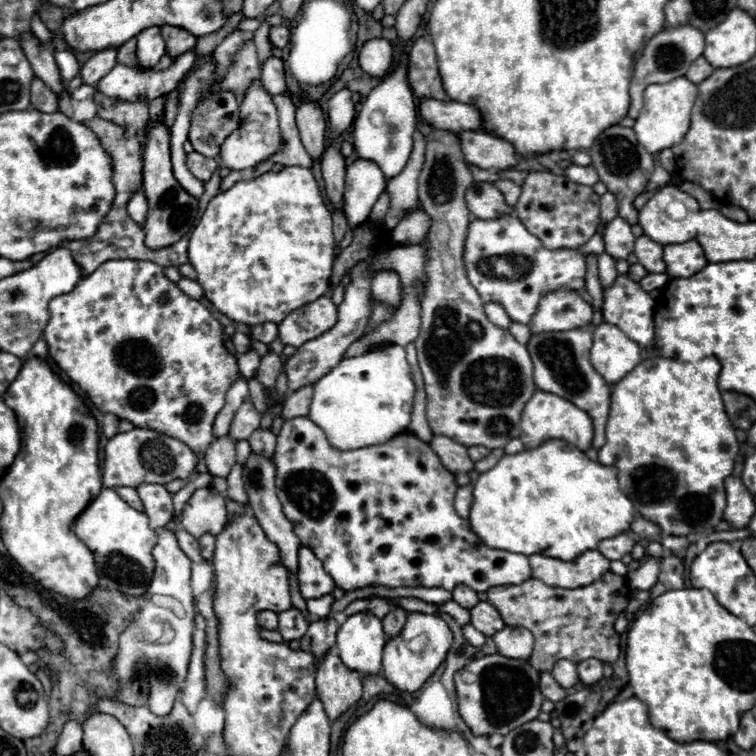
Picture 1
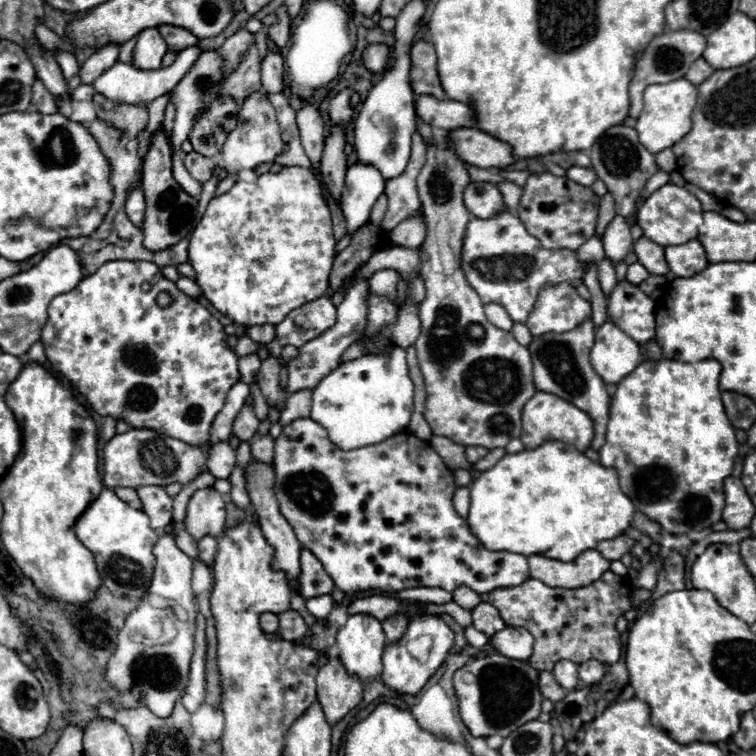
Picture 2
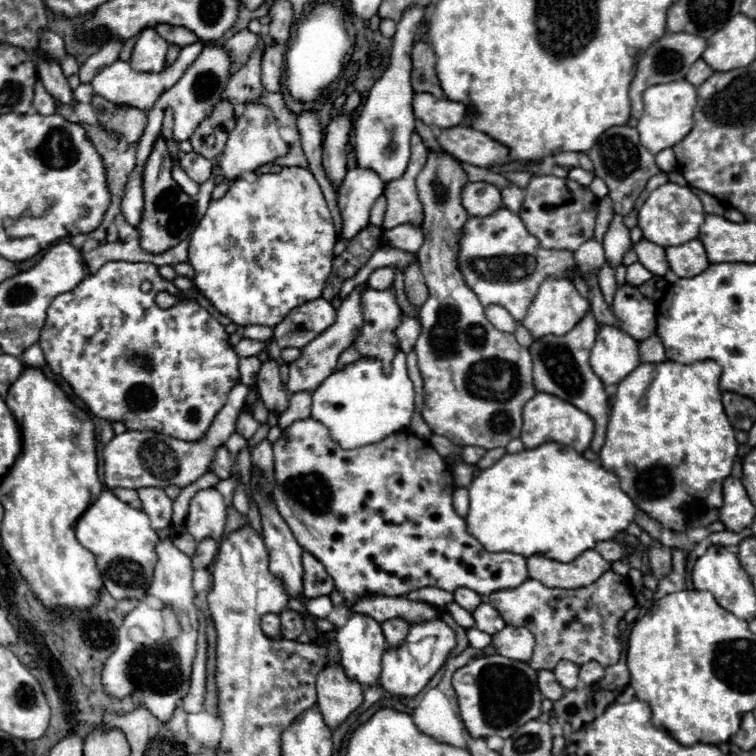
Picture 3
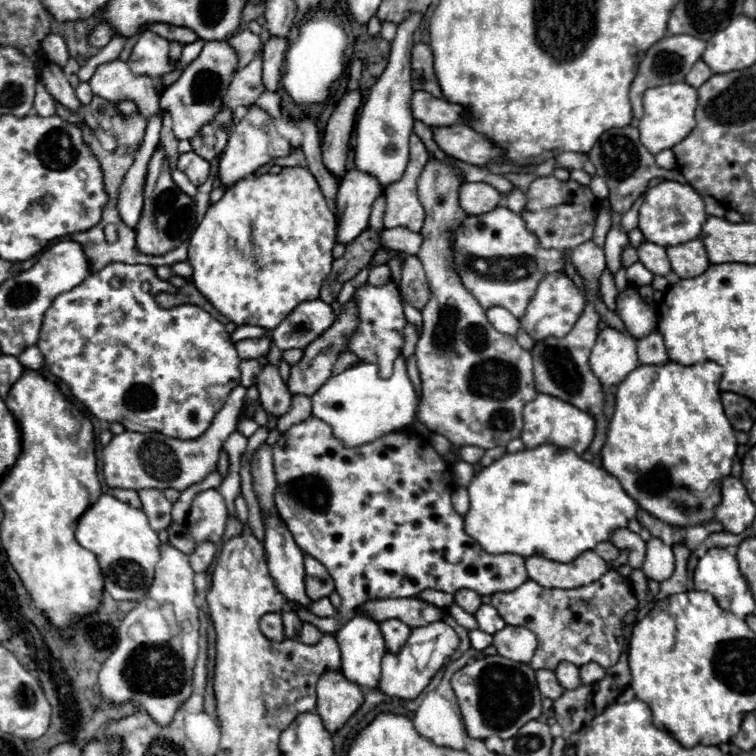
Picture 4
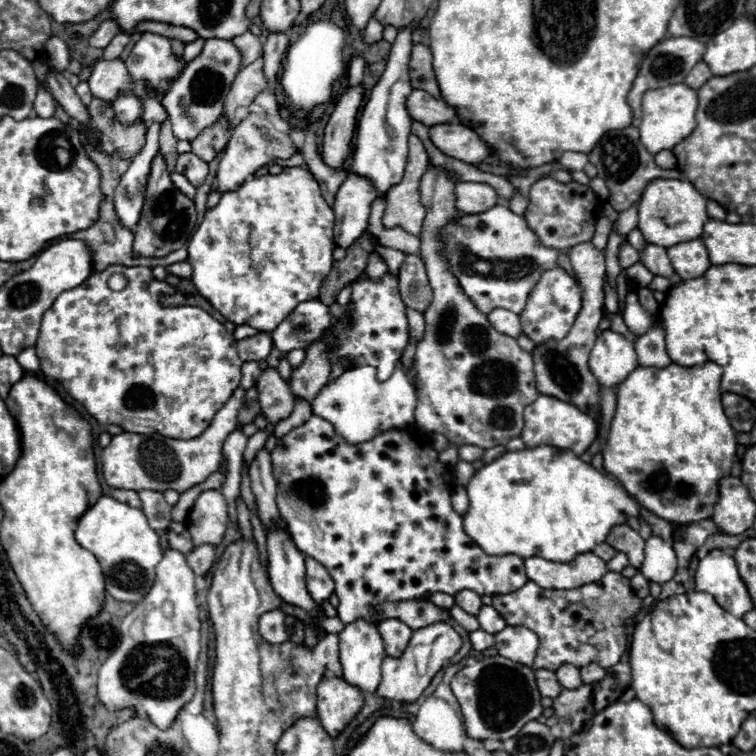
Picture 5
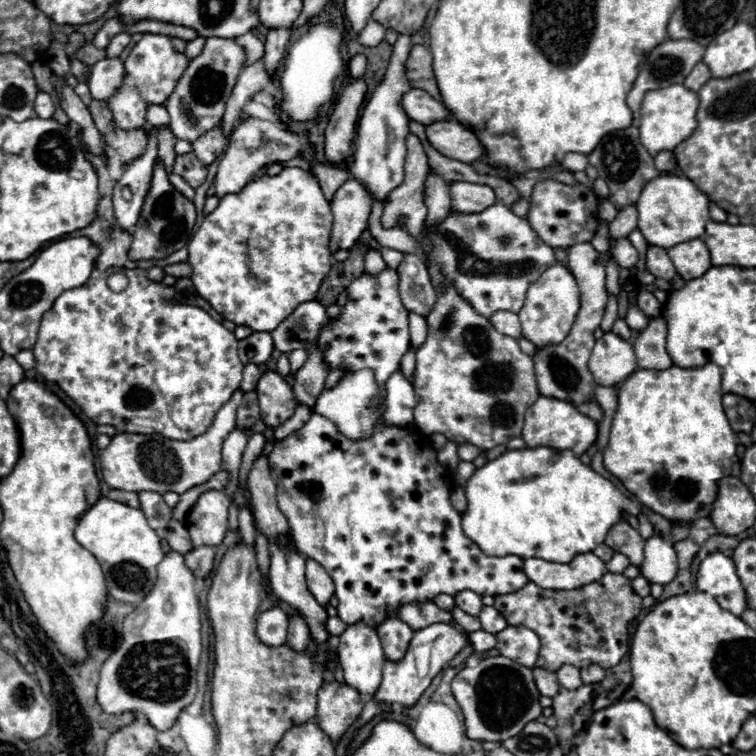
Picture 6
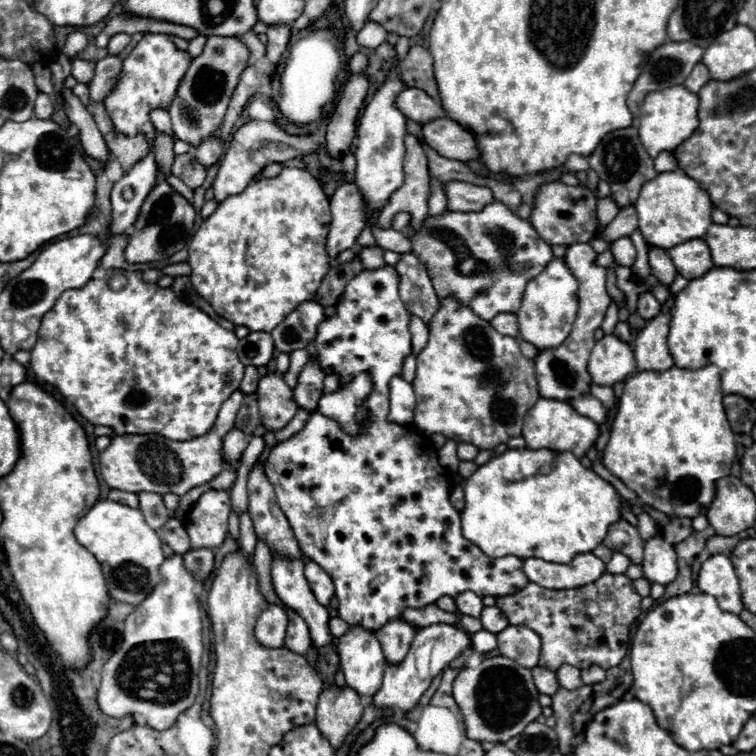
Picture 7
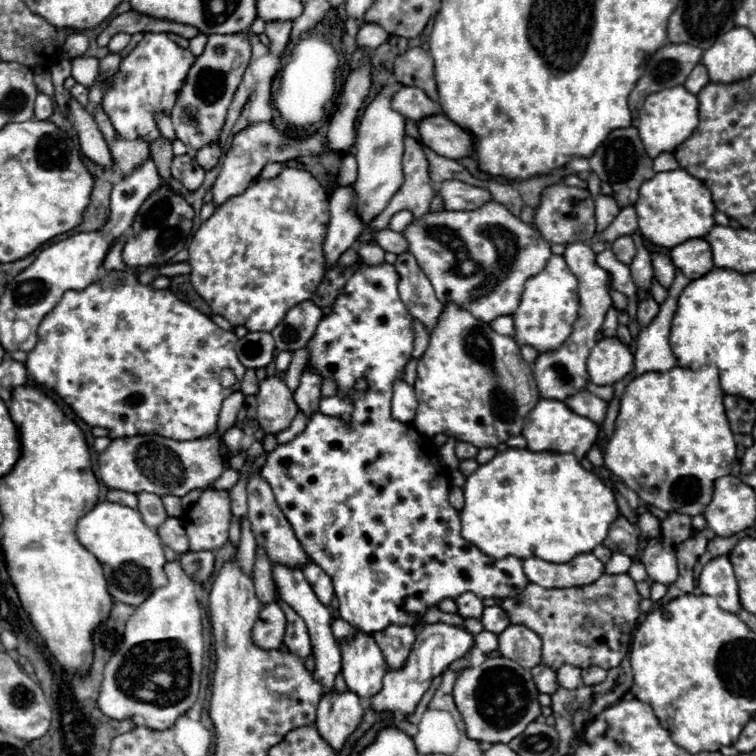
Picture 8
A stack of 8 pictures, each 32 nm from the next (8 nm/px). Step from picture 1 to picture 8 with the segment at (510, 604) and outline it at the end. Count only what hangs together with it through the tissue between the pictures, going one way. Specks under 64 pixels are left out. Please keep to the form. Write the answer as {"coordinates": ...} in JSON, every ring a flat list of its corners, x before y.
{"coordinates":[[602,574,596,582,578,588,548,590,538,584,528,584,514,598,504,598,498,604,504,608,512,624,532,628,542,638,542,662,558,670,562,664,578,668,600,666,610,670,628,654,630,632,640,616,640,594,628,574]]}

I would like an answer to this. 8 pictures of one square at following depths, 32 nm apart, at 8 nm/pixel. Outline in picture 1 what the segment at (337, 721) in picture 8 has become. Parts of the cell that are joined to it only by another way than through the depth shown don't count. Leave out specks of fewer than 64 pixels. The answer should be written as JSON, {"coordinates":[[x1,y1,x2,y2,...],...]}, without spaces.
{"coordinates":[[326,652,316,672,316,692,330,720,336,720,362,696,362,676,346,668,338,654]]}

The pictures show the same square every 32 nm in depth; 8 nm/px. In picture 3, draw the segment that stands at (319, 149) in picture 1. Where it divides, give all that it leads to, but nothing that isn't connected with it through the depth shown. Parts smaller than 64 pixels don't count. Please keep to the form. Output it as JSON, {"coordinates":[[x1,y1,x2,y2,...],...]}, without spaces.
{"coordinates":[[314,110,300,112,298,114,298,130,300,130,300,142,302,142,302,148,304,148,304,154,310,162,310,172,316,176,316,180,318,180,322,192,324,192,324,198,326,198,328,208,330,208,332,218,334,218,336,234,340,236,342,220,340,220,340,208,336,206,336,192,334,192,334,188,332,188,330,180,326,178,324,168,322,168,322,138,324,138,324,132,322,132,318,114]]}

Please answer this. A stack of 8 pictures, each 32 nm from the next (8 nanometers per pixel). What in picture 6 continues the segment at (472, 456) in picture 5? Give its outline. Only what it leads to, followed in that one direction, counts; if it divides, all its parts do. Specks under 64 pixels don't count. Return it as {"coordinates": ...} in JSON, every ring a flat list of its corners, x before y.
{"coordinates":[[462,444,462,446,458,446,458,456,460,456,460,460,466,460,466,462,472,462,476,456,480,456,482,454,482,450,480,448,476,448,476,446,472,446,472,444]]}

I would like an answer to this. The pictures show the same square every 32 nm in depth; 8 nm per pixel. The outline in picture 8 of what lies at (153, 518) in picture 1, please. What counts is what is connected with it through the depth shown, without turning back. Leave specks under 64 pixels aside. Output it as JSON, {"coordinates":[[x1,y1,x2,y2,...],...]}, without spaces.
{"coordinates":[[140,492,138,494,138,510,144,518,144,522,150,526,150,528,158,528,160,524,164,524,164,520,168,518,166,510,164,510,164,504,162,504,162,498,156,496,156,494,148,494,148,492]]}

